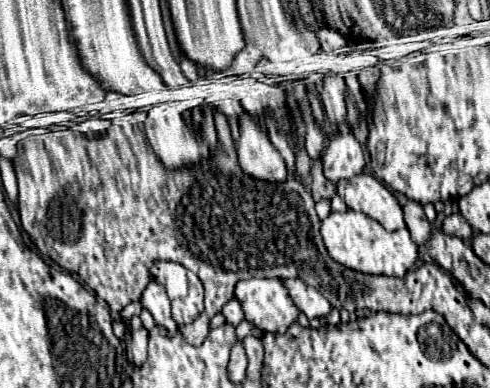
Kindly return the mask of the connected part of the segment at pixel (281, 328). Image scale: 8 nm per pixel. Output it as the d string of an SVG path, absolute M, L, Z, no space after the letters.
M279 278L239 280L235 286L235 298L243 306L245 320L263 332L283 334L301 314Z

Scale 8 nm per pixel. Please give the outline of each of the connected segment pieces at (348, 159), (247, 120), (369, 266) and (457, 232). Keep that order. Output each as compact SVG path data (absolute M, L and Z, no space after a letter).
M351 132L337 134L329 140L329 144L321 156L321 162L323 162L325 178L331 180L333 184L337 184L343 178L353 178L353 176L361 174L361 170L365 166L363 148Z
M247 112L239 116L239 126L241 138L237 140L237 154L243 172L265 182L285 182L285 160L269 142L265 128L255 124L255 120Z
M347 210L345 214L331 212L321 222L321 236L335 262L363 274L375 274L375 276L383 274L391 278L403 278L419 258L417 244L411 240L407 228L387 232L379 222L355 210Z
M451 214L449 218L445 218L443 232L445 234L451 234L451 236L457 236L461 240L469 240L473 236L471 226L467 226L467 222L463 222L463 216L461 214Z

